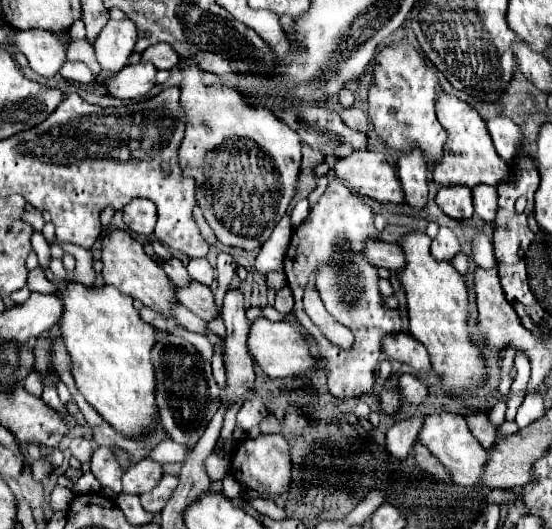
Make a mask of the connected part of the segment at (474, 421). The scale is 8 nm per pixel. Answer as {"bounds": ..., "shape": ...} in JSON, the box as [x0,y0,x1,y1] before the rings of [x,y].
{"bounds":[465,411,497,449],"shape":[[[483,411],[471,413],[471,415],[467,415],[465,419],[467,419],[467,423],[469,423],[471,433],[479,439],[479,443],[481,443],[485,449],[495,443],[495,433],[497,433],[497,429],[489,423],[487,413],[483,413]]]}

